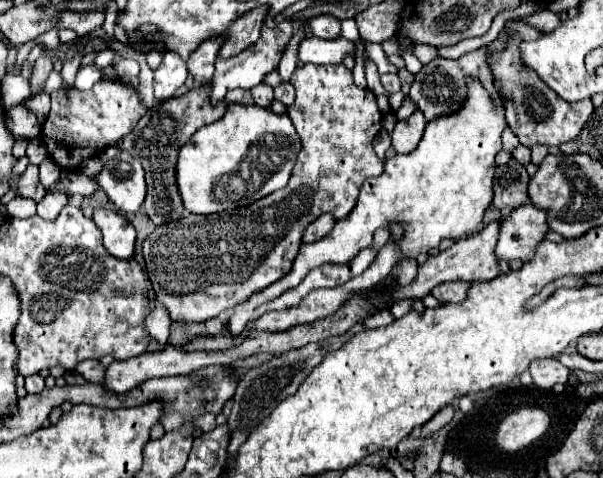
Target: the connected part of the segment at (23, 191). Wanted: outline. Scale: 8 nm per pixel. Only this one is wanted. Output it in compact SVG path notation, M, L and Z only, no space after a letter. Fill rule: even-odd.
M29 164L27 170L21 174L21 180L19 180L19 186L17 186L17 196L33 198L35 202L39 202L45 196L45 190L39 182L39 166Z

